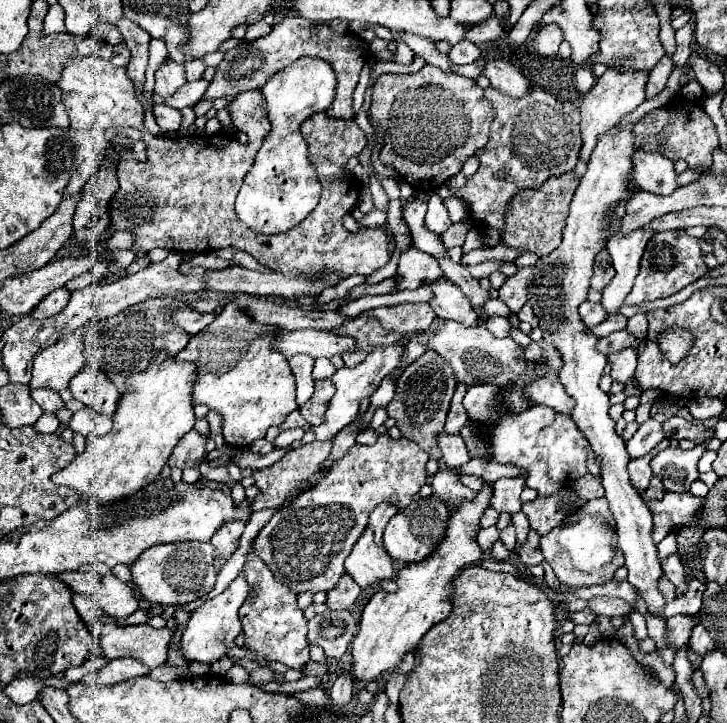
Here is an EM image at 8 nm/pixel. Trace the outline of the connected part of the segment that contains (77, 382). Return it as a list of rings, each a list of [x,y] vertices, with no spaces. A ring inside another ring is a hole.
[[[92,364],[80,368],[80,372],[70,380],[70,392],[84,406],[106,416],[114,414],[120,400],[118,388]]]

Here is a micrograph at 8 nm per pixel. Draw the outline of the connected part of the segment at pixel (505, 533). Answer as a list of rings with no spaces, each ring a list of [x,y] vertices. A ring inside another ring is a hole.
[[[508,526],[504,530],[500,530],[500,540],[504,542],[504,546],[514,552],[514,546],[516,546],[516,532],[514,532],[514,526]]]

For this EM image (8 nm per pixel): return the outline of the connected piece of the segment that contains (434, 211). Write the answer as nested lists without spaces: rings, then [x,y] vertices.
[[[432,194],[430,202],[428,202],[428,214],[426,214],[426,226],[436,232],[442,234],[452,226],[452,220],[448,216],[448,210],[442,202],[442,198],[438,194]]]

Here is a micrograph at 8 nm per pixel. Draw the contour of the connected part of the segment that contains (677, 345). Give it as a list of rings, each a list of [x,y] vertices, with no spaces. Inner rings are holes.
[[[670,328],[660,336],[658,342],[660,342],[660,350],[664,352],[664,356],[672,364],[678,364],[692,348],[692,334],[688,334],[684,328]]]

